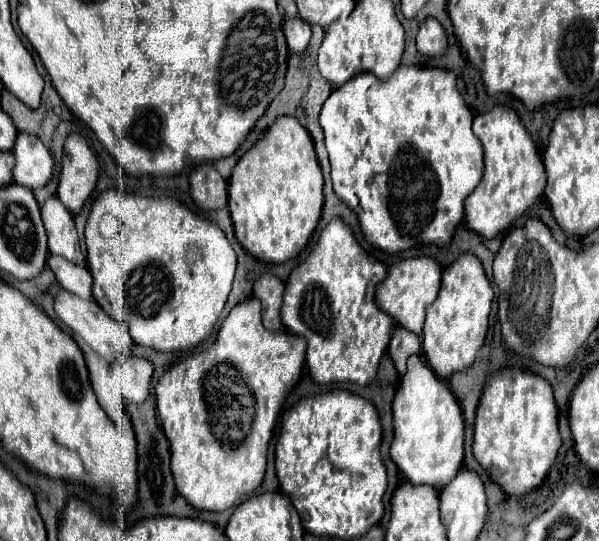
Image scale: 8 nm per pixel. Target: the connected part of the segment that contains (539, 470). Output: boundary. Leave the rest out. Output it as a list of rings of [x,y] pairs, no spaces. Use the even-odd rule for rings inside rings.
[[[503,368],[489,376],[485,382],[477,418],[475,418],[475,434],[473,434],[473,454],[477,462],[489,472],[491,480],[503,488],[509,496],[525,496],[539,488],[557,458],[561,448],[561,436],[557,426],[557,404],[553,400],[551,384],[533,372],[521,368]]]

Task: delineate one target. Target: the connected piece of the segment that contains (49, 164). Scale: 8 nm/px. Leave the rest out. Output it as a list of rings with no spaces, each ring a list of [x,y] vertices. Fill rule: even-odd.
[[[19,134],[15,148],[13,178],[17,184],[37,190],[47,186],[53,176],[53,158],[49,148],[33,134]]]

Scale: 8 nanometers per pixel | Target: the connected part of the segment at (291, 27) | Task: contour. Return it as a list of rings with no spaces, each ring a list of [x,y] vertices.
[[[291,18],[283,24],[287,46],[293,54],[301,54],[311,40],[311,26],[303,18]]]

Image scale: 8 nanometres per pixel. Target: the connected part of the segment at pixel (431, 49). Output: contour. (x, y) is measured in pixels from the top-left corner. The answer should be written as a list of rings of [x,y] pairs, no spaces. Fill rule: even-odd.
[[[427,18],[417,34],[417,50],[425,56],[439,58],[447,52],[447,34],[435,18]]]

